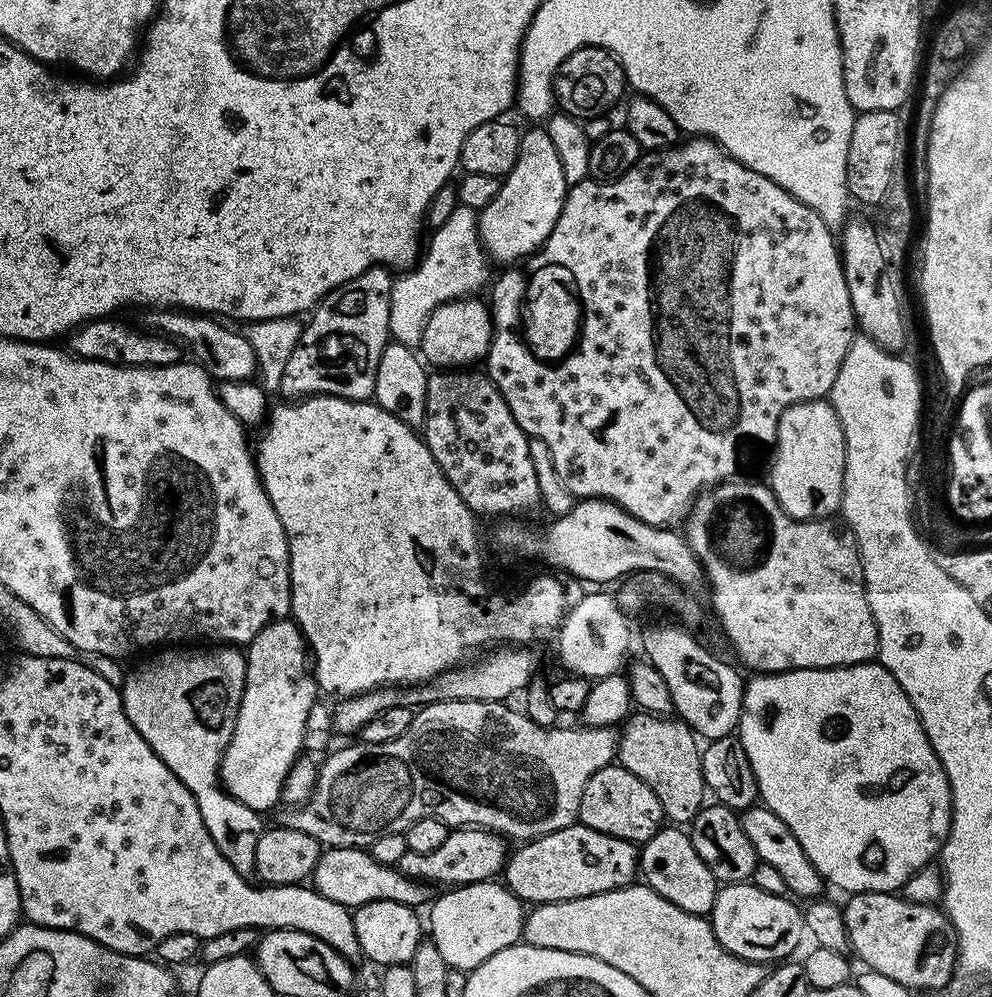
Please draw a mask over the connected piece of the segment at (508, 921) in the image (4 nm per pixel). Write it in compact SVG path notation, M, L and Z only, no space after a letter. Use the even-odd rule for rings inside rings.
M479 880L477 884L461 884L445 892L448 893L437 895L430 904L430 939L438 946L438 954L442 954L449 968L471 973L494 954L521 943L526 908L503 883Z

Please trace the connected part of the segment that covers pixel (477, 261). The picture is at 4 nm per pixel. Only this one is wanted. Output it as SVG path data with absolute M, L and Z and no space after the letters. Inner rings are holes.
M458 206L454 214L450 214L450 218L446 218L446 222L442 222L442 226L431 233L432 241L429 244L427 241L418 263L393 279L390 336L395 343L419 345L424 324L436 307L451 300L471 297L483 286L489 261L480 242L477 217L473 209Z

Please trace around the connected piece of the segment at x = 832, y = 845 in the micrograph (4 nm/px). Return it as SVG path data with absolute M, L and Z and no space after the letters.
M879 662L849 664L847 668L794 668L791 672L769 672L756 674L744 686L744 708L740 712L738 735L750 758L754 778L760 787L759 799L763 807L769 808L798 838L806 858L820 871L829 885L845 888L845 893L853 892L896 892L922 866L933 863L939 857L949 830L952 829L952 791L944 773L942 762L926 738L926 730L920 721L920 715L914 710L906 690L898 686L894 674L886 670Z

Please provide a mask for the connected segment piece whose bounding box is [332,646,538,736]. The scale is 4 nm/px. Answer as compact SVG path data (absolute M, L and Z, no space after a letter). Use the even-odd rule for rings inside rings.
M500 646L495 650L489 651L481 664L476 664L473 668L461 667L459 670L449 670L442 672L435 676L434 679L429 680L419 686L389 686L386 688L375 688L372 692L363 692L361 696L349 696L339 701L340 705L335 705L332 713L332 727L337 733L340 732L344 736L351 734L358 734L362 730L362 726L366 726L366 722L370 722L370 718L374 718L382 710L393 708L399 704L405 706L423 706L425 704L433 704L436 700L499 700L501 702L507 701L508 695L511 692L523 693L528 687L533 676L537 675L538 668L536 662L528 653L529 649L524 646Z

